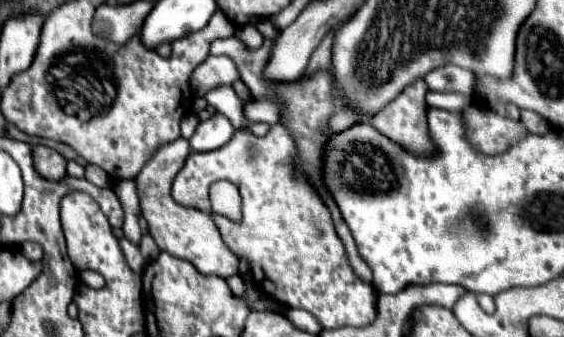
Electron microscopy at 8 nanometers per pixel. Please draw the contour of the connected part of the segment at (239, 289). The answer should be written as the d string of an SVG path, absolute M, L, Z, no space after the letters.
M240 274L229 277L226 279L226 282L236 297L242 297L244 295L246 290L245 282Z

